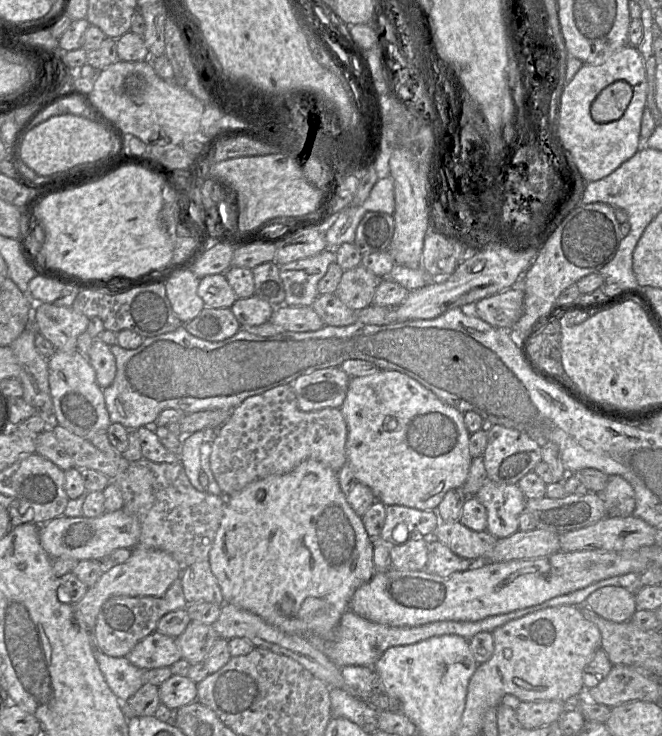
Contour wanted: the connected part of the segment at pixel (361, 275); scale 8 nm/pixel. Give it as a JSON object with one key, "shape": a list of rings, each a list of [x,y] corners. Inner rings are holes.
{"shape":[[[361,264],[343,272],[334,294],[350,309],[359,311],[372,304],[379,278]]]}

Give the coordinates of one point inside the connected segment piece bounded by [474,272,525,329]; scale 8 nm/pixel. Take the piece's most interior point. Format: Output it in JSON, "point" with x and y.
{"point":[502,310]}

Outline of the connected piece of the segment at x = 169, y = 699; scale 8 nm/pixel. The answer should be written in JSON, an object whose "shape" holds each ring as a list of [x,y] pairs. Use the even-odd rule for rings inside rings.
{"shape":[[[172,675],[158,686],[162,704],[177,710],[197,699],[197,684],[187,676]]]}

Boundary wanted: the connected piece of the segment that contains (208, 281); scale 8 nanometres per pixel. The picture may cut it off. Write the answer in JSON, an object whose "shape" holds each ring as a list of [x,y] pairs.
{"shape":[[[225,273],[207,275],[201,278],[197,294],[205,306],[210,308],[231,308],[238,299],[228,283]]]}

